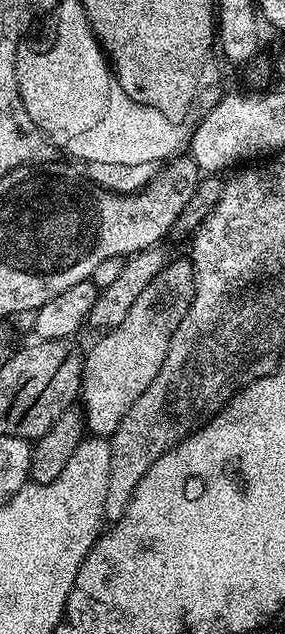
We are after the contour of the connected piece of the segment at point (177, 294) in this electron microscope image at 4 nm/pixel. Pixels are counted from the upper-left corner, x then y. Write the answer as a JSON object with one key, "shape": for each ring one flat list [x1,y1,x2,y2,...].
{"shape":[[191,259,165,263,150,286,138,294,130,314,122,318,115,328,107,329,104,336,84,357,84,378,82,381,82,406,87,431,99,436,111,437,122,422,126,410,138,402,138,398,154,382,170,346,174,330,186,318,190,302,194,298,194,270]]}

